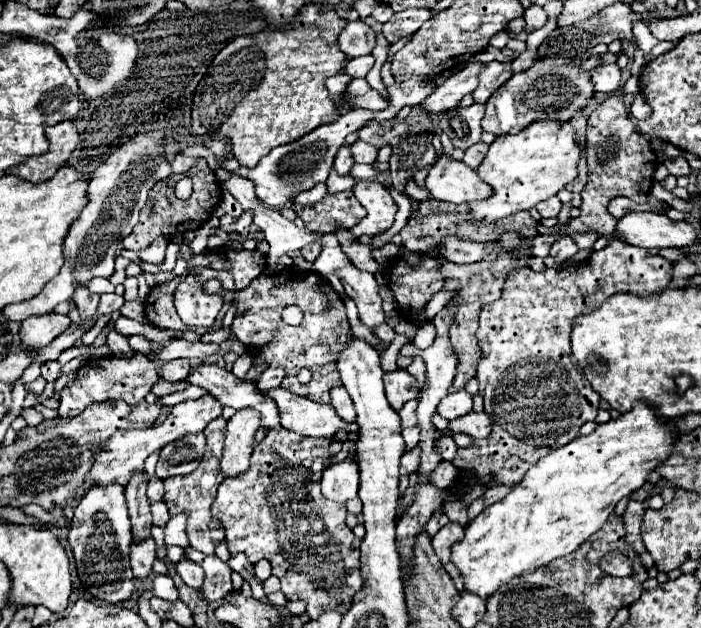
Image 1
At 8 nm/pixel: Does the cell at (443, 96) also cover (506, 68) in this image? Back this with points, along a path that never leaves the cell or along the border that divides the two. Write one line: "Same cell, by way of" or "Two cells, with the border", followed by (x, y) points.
Two cells, with the border (472, 94), (476, 90), (476, 87), (479, 83), (478, 73), (480, 73), (481, 70), (484, 70), (484, 67), (486, 66)

